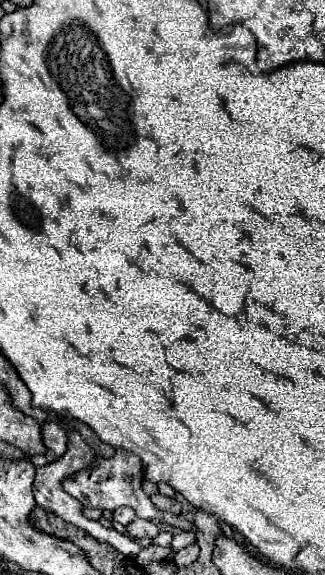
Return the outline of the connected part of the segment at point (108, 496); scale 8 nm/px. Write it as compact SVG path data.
M116 449L116 453L110 459L96 455L94 465L90 469L82 469L82 471L66 477L62 481L62 487L64 487L64 491L68 491L68 495L78 499L84 507L94 507L94 509L102 509L102 511L104 509L114 511L118 507L132 507L136 511L136 517L142 517L148 521L160 521L160 523L178 527L180 531L192 531L192 533L198 531L196 525L190 523L182 513L174 515L174 513L166 513L166 511L156 509L152 505L150 497L142 491L142 485L140 485L142 479L144 479L144 469L142 469L140 457L126 451L126 449Z

